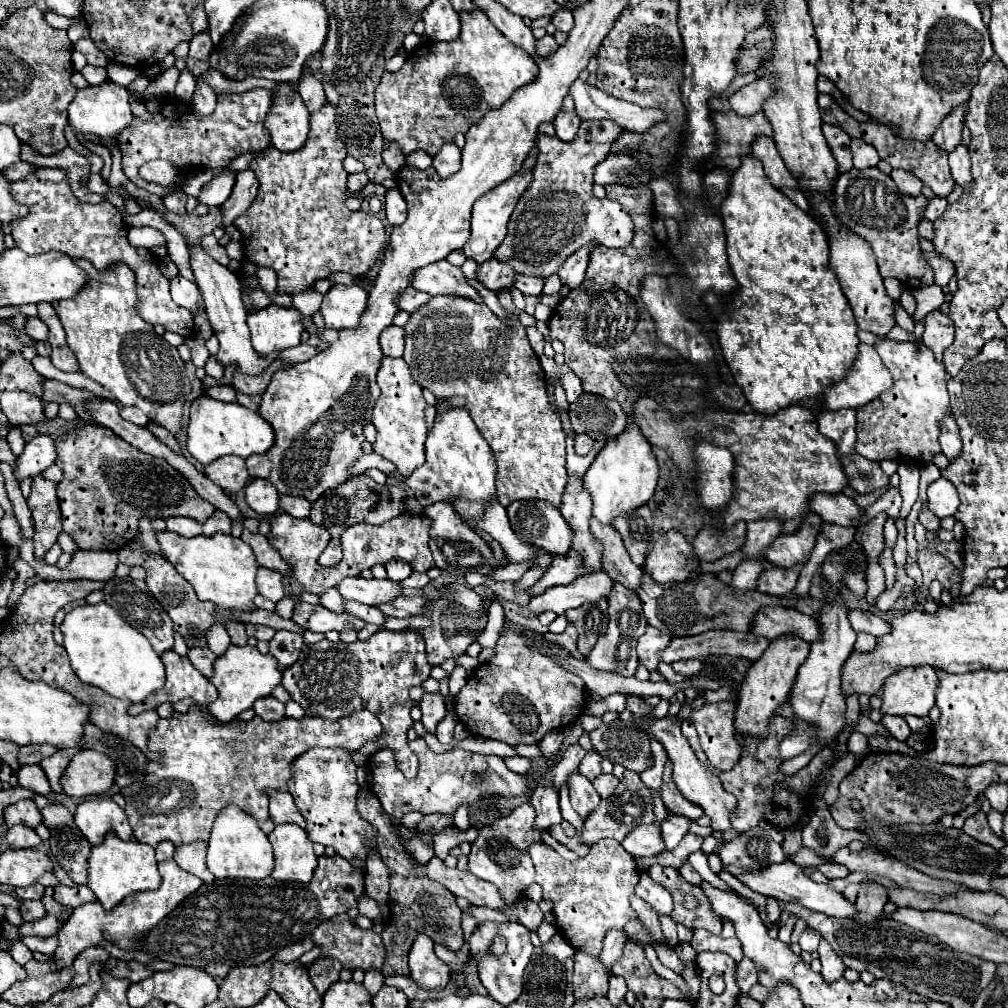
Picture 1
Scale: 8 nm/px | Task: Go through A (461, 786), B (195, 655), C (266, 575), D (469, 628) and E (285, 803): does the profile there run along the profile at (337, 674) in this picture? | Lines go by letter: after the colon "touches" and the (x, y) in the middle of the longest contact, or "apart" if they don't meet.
A: touches (396, 762)
B: apart
C: apart
D: touches (425, 648)
E: apart

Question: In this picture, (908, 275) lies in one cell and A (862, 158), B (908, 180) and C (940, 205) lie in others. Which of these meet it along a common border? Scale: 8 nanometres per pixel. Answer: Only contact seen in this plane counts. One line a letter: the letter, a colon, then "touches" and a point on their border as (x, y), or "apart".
A: touches (864, 168)
B: touches (900, 190)
C: touches (924, 209)

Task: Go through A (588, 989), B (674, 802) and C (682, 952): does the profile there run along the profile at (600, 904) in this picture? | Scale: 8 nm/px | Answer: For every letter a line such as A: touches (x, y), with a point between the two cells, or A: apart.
A: touches (587, 953)
B: apart
C: apart

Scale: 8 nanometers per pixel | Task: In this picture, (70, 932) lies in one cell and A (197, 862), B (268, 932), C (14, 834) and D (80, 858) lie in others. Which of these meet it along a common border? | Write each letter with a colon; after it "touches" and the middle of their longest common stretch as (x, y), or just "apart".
A: touches (187, 871)
B: touches (166, 915)
C: apart
D: apart

